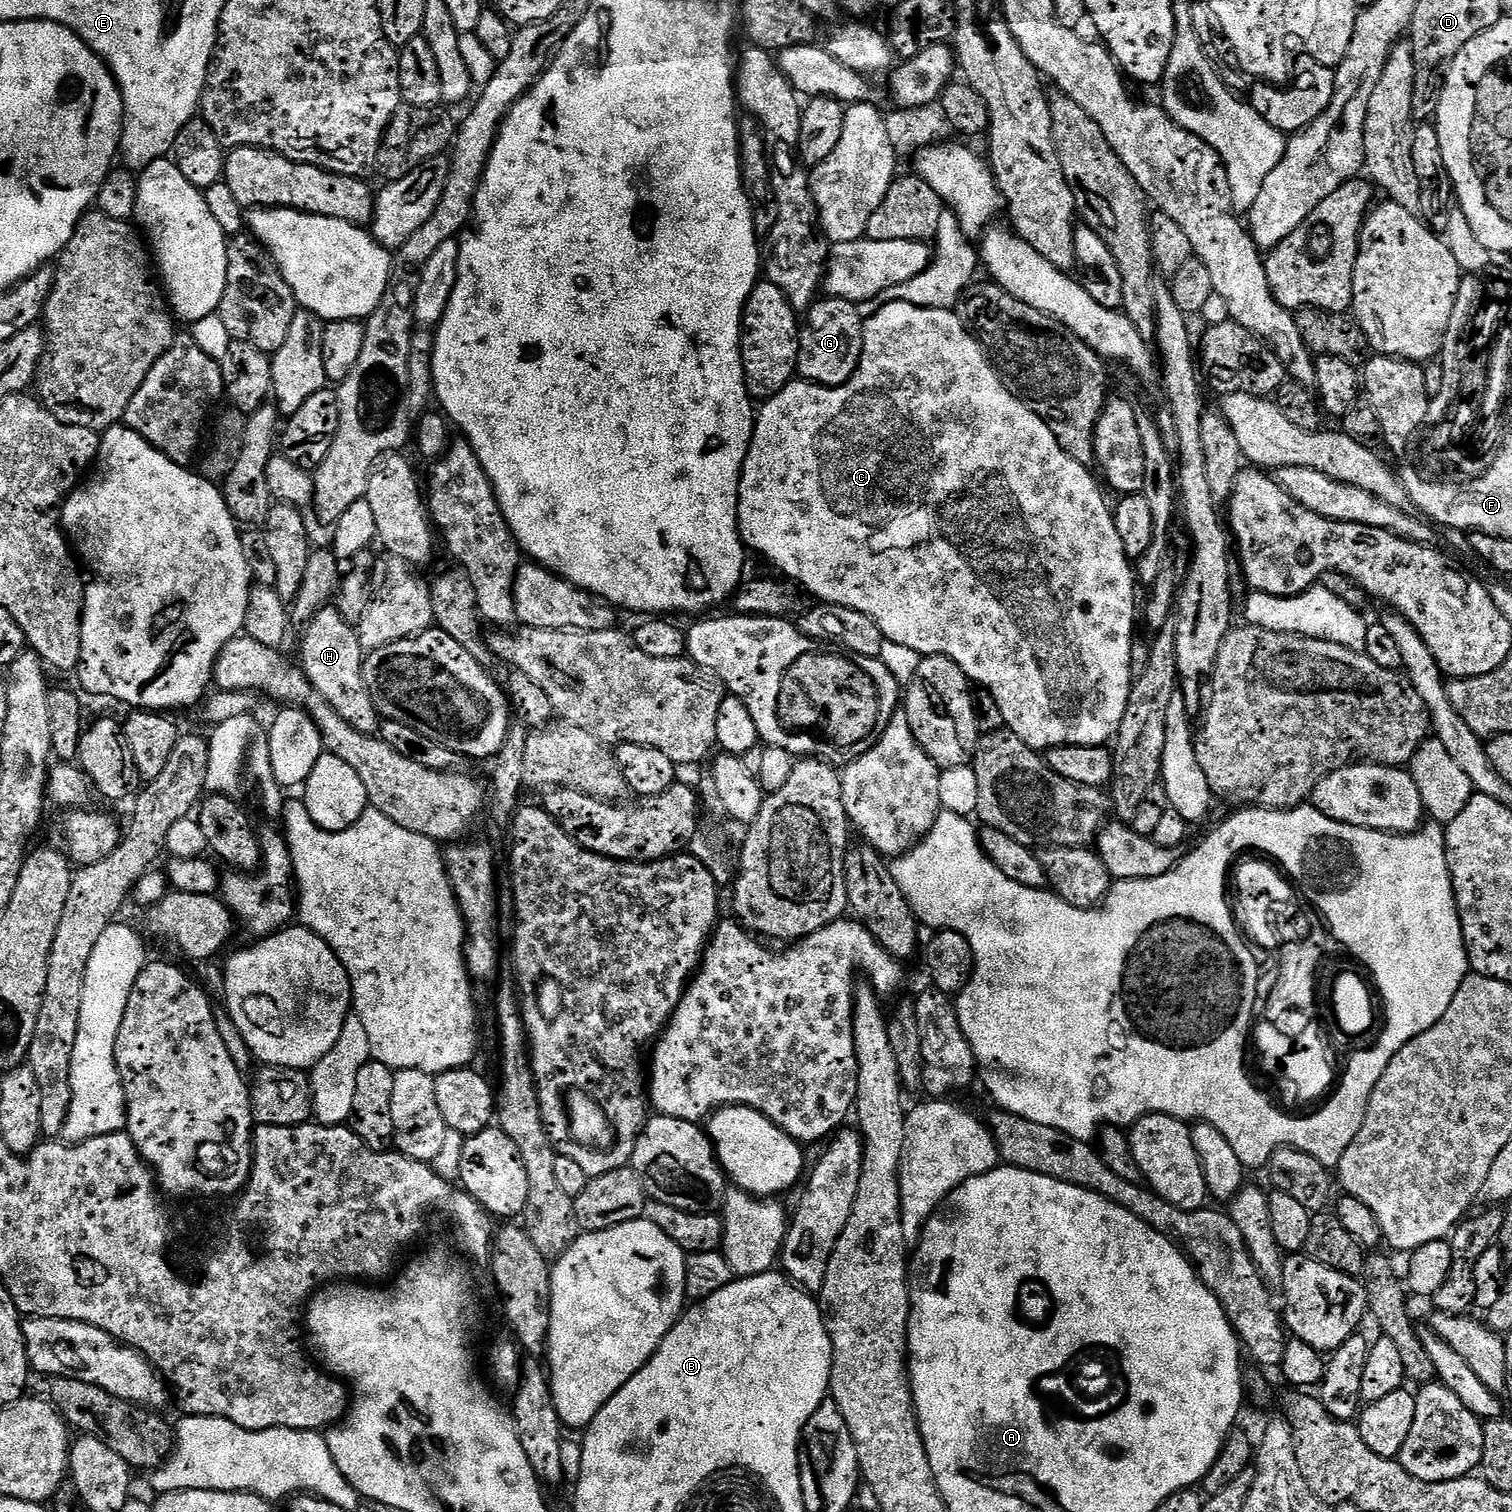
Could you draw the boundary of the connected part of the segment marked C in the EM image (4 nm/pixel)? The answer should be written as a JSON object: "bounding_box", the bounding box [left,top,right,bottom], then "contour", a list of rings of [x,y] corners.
{"bounding_box":[738,301,1138,750],"contour":[[[896,301],[896,302],[890,302],[890,303],[889,303],[889,304],[888,304],[888,305],[884,305],[884,306],[882,306],[882,307],[881,307],[881,309],[880,309],[880,310],[878,310],[878,312],[877,312],[877,313],[876,313],[876,314],[874,314],[874,316],[873,316],[873,317],[870,317],[870,318],[868,318],[868,319],[865,319],[865,322],[864,322],[864,356],[863,356],[863,357],[862,357],[862,359],[861,359],[861,360],[860,360],[860,365],[859,365],[859,366],[858,366],[858,370],[857,370],[857,371],[856,371],[856,372],[855,372],[855,374],[854,374],[854,375],[853,375],[853,376],[852,376],[852,377],[851,377],[851,378],[850,378],[850,379],[848,379],[848,383],[846,383],[846,384],[840,384],[840,385],[839,385],[839,386],[838,386],[838,387],[837,387],[837,388],[826,388],[826,387],[824,387],[824,385],[822,385],[822,384],[813,384],[813,383],[811,383],[811,382],[809,382],[809,381],[807,381],[807,380],[805,380],[805,379],[803,379],[803,378],[796,378],[796,379],[793,379],[793,381],[792,381],[792,383],[790,383],[790,384],[788,384],[788,385],[787,385],[787,386],[786,386],[786,387],[785,387],[785,388],[784,388],[784,389],[783,389],[783,390],[782,390],[782,391],[781,391],[781,392],[779,392],[779,393],[778,393],[778,394],[774,394],[774,395],[773,395],[773,396],[771,396],[771,397],[770,397],[770,398],[769,398],[769,399],[768,399],[768,400],[765,400],[765,401],[763,401],[763,403],[761,403],[761,404],[760,404],[760,405],[759,405],[759,408],[758,408],[758,411],[757,411],[757,412],[756,412],[756,429],[755,429],[755,430],[753,430],[753,431],[752,431],[752,441],[751,441],[751,442],[750,442],[750,450],[749,450],[749,451],[748,451],[748,453],[747,453],[747,454],[746,454],[746,462],[745,462],[745,463],[744,463],[744,468],[743,468],[743,470],[742,470],[742,471],[741,471],[741,472],[740,472],[740,501],[739,501],[739,502],[738,502],[738,518],[739,518],[739,519],[740,519],[740,536],[741,536],[741,538],[743,538],[743,539],[744,539],[744,543],[745,543],[745,545],[747,545],[747,547],[748,547],[748,548],[749,548],[749,549],[751,549],[751,551],[752,551],[752,548],[753,548],[753,550],[754,550],[754,551],[756,551],[756,552],[757,552],[757,554],[758,554],[758,555],[760,555],[760,556],[765,556],[765,558],[766,558],[766,559],[768,559],[768,560],[769,560],[769,562],[770,562],[770,563],[772,563],[772,564],[773,564],[773,566],[774,566],[774,567],[776,567],[776,568],[777,568],[777,570],[778,570],[778,571],[780,571],[780,572],[777,572],[777,573],[780,573],[780,574],[783,574],[783,575],[784,575],[784,576],[785,576],[785,577],[787,577],[787,579],[788,579],[788,580],[789,580],[789,581],[792,581],[792,582],[796,582],[796,581],[798,581],[798,584],[799,584],[799,587],[800,587],[800,588],[801,588],[801,589],[803,589],[803,591],[804,591],[804,588],[805,588],[805,590],[806,590],[806,591],[808,591],[808,592],[809,592],[809,594],[810,594],[810,595],[812,595],[812,596],[817,596],[817,597],[816,597],[816,598],[815,598],[815,599],[816,599],[816,600],[817,600],[817,601],[820,601],[820,602],[823,602],[823,603],[826,603],[826,604],[841,604],[841,605],[842,605],[842,606],[850,606],[850,607],[851,607],[851,608],[853,608],[853,609],[854,609],[854,610],[858,610],[858,611],[859,611],[859,612],[861,612],[861,613],[862,613],[862,614],[866,614],[866,615],[867,615],[867,616],[869,616],[869,617],[870,617],[870,618],[874,618],[874,622],[878,622],[878,630],[882,630],[882,634],[883,634],[883,635],[884,635],[884,639],[885,639],[885,640],[889,640],[889,641],[890,641],[890,642],[898,642],[898,644],[899,644],[899,645],[903,645],[903,646],[908,646],[908,647],[909,647],[909,648],[911,648],[911,650],[916,650],[916,651],[918,651],[918,652],[920,652],[920,655],[922,655],[922,657],[925,657],[925,656],[945,656],[945,657],[946,657],[946,658],[950,658],[950,659],[951,659],[951,660],[952,660],[952,661],[954,661],[954,663],[955,663],[955,664],[957,664],[957,666],[959,666],[959,668],[960,668],[960,669],[962,669],[962,670],[963,670],[963,671],[964,671],[964,672],[965,672],[965,674],[966,674],[966,675],[967,675],[967,676],[968,676],[968,679],[969,679],[969,681],[971,681],[971,683],[972,683],[972,684],[973,684],[973,685],[976,685],[976,686],[979,686],[979,687],[980,687],[980,688],[981,688],[981,689],[984,689],[984,690],[986,690],[986,691],[989,691],[989,692],[990,692],[990,694],[992,694],[992,695],[993,695],[993,696],[994,696],[994,700],[995,700],[995,701],[996,701],[996,702],[998,702],[998,707],[999,707],[999,709],[1000,709],[1000,710],[1002,710],[1002,718],[1003,718],[1003,719],[1004,719],[1004,722],[1005,722],[1005,725],[1006,725],[1006,727],[1007,727],[1007,728],[1008,728],[1008,729],[1010,729],[1010,730],[1011,730],[1011,732],[1013,732],[1013,733],[1014,733],[1014,734],[1018,734],[1018,738],[1022,738],[1022,742],[1026,742],[1026,743],[1027,743],[1027,744],[1028,744],[1028,745],[1029,745],[1029,746],[1031,746],[1031,748],[1034,748],[1034,749],[1037,749],[1037,750],[1047,750],[1047,749],[1050,749],[1050,748],[1057,748],[1057,747],[1058,747],[1058,746],[1098,746],[1098,745],[1099,745],[1099,744],[1103,744],[1103,745],[1107,745],[1107,744],[1108,744],[1108,743],[1109,743],[1109,741],[1111,741],[1111,740],[1112,740],[1112,739],[1113,739],[1113,737],[1115,737],[1115,734],[1116,734],[1116,732],[1117,732],[1117,731],[1118,731],[1118,730],[1119,730],[1119,724],[1120,724],[1120,723],[1121,723],[1121,722],[1122,722],[1122,718],[1123,718],[1123,715],[1124,715],[1124,714],[1125,714],[1125,712],[1126,712],[1126,706],[1127,706],[1127,700],[1128,700],[1128,699],[1129,699],[1129,698],[1130,698],[1130,694],[1131,694],[1131,690],[1132,690],[1132,685],[1133,685],[1133,681],[1134,681],[1134,673],[1133,673],[1133,671],[1132,671],[1132,645],[1133,645],[1133,643],[1134,643],[1134,635],[1133,635],[1133,636],[1132,636],[1132,631],[1134,631],[1134,630],[1135,630],[1135,628],[1136,628],[1136,620],[1137,620],[1137,624],[1138,624],[1138,604],[1137,604],[1137,608],[1136,608],[1136,588],[1137,588],[1137,589],[1138,589],[1138,580],[1137,580],[1137,577],[1136,577],[1136,576],[1135,576],[1135,575],[1134,575],[1134,564],[1133,564],[1133,561],[1131,561],[1131,560],[1129,560],[1129,558],[1128,558],[1128,555],[1127,555],[1127,554],[1126,554],[1126,550],[1122,550],[1122,538],[1118,538],[1118,526],[1114,526],[1114,518],[1113,518],[1113,517],[1112,517],[1112,514],[1113,514],[1113,509],[1112,509],[1112,508],[1111,508],[1111,507],[1110,507],[1110,504],[1107,504],[1107,502],[1106,502],[1106,501],[1104,501],[1104,496],[1103,496],[1103,494],[1102,494],[1102,493],[1100,493],[1100,488],[1099,488],[1099,486],[1098,486],[1098,485],[1096,485],[1096,480],[1095,480],[1095,478],[1094,478],[1094,477],[1092,477],[1092,476],[1091,476],[1091,474],[1090,474],[1090,473],[1088,473],[1088,471],[1090,471],[1090,468],[1089,468],[1089,465],[1086,465],[1086,464],[1080,464],[1080,463],[1079,463],[1079,462],[1078,462],[1078,461],[1077,461],[1077,460],[1075,460],[1075,459],[1074,459],[1074,458],[1070,458],[1070,454],[1066,454],[1066,450],[1062,450],[1062,446],[1058,446],[1058,438],[1054,438],[1054,434],[1053,434],[1053,433],[1052,433],[1052,431],[1051,431],[1051,430],[1050,430],[1050,426],[1049,426],[1049,425],[1048,425],[1048,424],[1047,424],[1047,422],[1046,422],[1046,421],[1044,421],[1044,420],[1043,420],[1043,419],[1042,419],[1042,417],[1040,417],[1040,416],[1039,416],[1039,415],[1038,415],[1038,414],[1034,414],[1034,410],[1030,410],[1030,406],[1029,406],[1029,405],[1028,405],[1028,404],[1025,404],[1025,403],[1024,403],[1024,401],[1023,401],[1023,400],[1020,400],[1020,399],[1019,399],[1019,398],[1018,398],[1018,397],[1017,397],[1017,396],[1016,396],[1016,395],[1015,395],[1015,394],[1014,394],[1014,393],[1013,393],[1013,392],[1011,392],[1011,391],[1010,391],[1010,390],[1009,390],[1009,389],[1008,389],[1008,388],[1007,388],[1007,387],[1006,387],[1006,385],[1005,385],[1005,384],[1004,384],[1004,380],[1003,380],[1003,378],[1001,378],[1001,377],[1000,377],[1000,373],[999,373],[999,372],[997,372],[997,371],[996,371],[996,369],[995,369],[995,367],[994,367],[994,365],[993,365],[993,363],[992,363],[992,361],[991,361],[991,360],[989,360],[989,358],[988,358],[988,353],[987,353],[987,352],[985,352],[985,351],[984,351],[984,349],[983,349],[983,348],[981,348],[981,347],[980,347],[980,341],[979,341],[979,340],[977,340],[977,339],[976,339],[976,337],[975,337],[975,336],[973,336],[973,335],[972,335],[972,333],[971,333],[971,332],[969,332],[969,331],[968,331],[968,326],[967,326],[967,324],[965,324],[965,323],[964,323],[964,321],[963,321],[963,320],[961,320],[961,319],[960,319],[960,317],[959,317],[959,315],[957,315],[957,313],[956,313],[956,312],[955,312],[955,311],[952,311],[952,310],[951,310],[951,311],[948,311],[948,310],[946,310],[946,309],[926,309],[926,308],[923,308],[923,307],[922,307],[922,306],[916,306],[916,305],[911,305],[911,304],[910,304],[910,302],[906,302],[906,301]]]}

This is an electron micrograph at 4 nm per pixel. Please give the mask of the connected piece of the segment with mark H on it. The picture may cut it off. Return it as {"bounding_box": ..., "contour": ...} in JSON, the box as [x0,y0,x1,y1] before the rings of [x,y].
{"bounding_box":[298,607,378,733],"contour":[[[339,607],[321,608],[316,619],[307,625],[308,637],[304,640],[304,653],[298,657],[299,663],[314,687],[324,700],[350,722],[359,732],[375,733],[378,728],[376,703],[370,698],[364,681],[366,654],[360,645],[360,633],[354,625],[340,613]]]}

